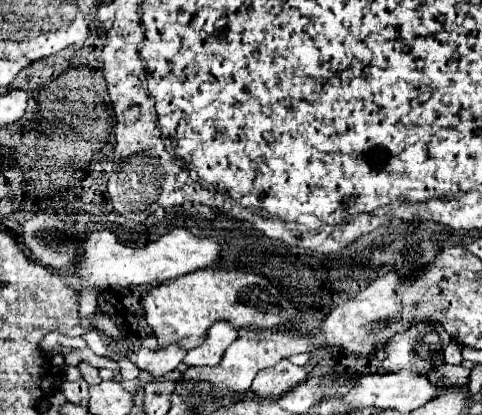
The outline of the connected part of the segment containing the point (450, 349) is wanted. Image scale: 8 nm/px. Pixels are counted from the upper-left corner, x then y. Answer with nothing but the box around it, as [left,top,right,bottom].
[443,340,462,365]

